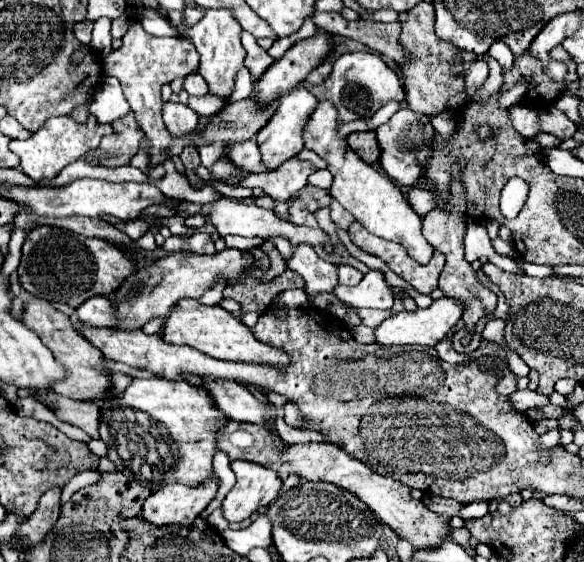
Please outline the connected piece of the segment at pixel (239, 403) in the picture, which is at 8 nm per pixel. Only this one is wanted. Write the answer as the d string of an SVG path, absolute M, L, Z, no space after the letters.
M203 378L201 382L203 382L203 386L213 394L213 398L215 398L219 410L227 412L227 416L229 416L231 420L241 420L241 422L251 422L251 424L261 424L261 426L265 426L265 424L267 424L265 412L269 412L271 408L275 408L275 406L271 406L271 404L261 404L257 398L253 398L253 394L251 394L245 386L241 386L241 384L237 384L237 382L223 380L223 378L217 378L217 380Z

